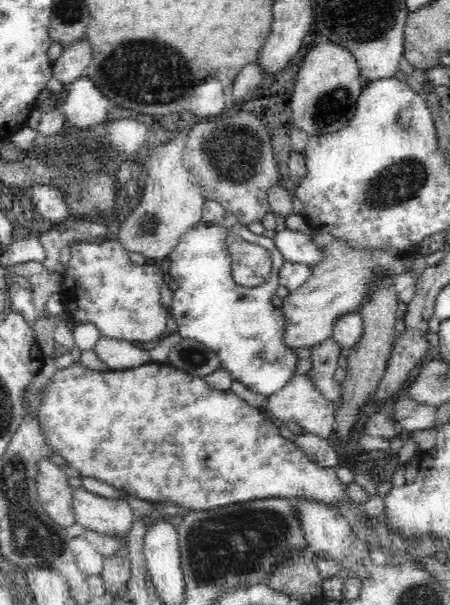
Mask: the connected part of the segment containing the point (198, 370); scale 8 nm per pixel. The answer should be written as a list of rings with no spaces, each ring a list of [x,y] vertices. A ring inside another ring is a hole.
[[[182,338],[170,349],[166,363],[200,378],[221,368],[218,356],[211,349],[190,338]]]

